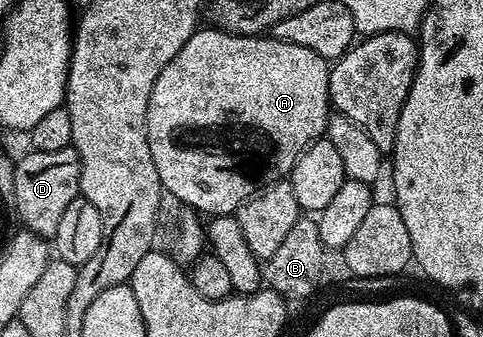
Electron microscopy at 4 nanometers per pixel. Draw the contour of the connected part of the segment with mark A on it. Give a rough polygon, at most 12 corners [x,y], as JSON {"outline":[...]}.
{"outline":[[199,28],[156,76],[167,195],[234,214],[326,133],[331,63]]}

